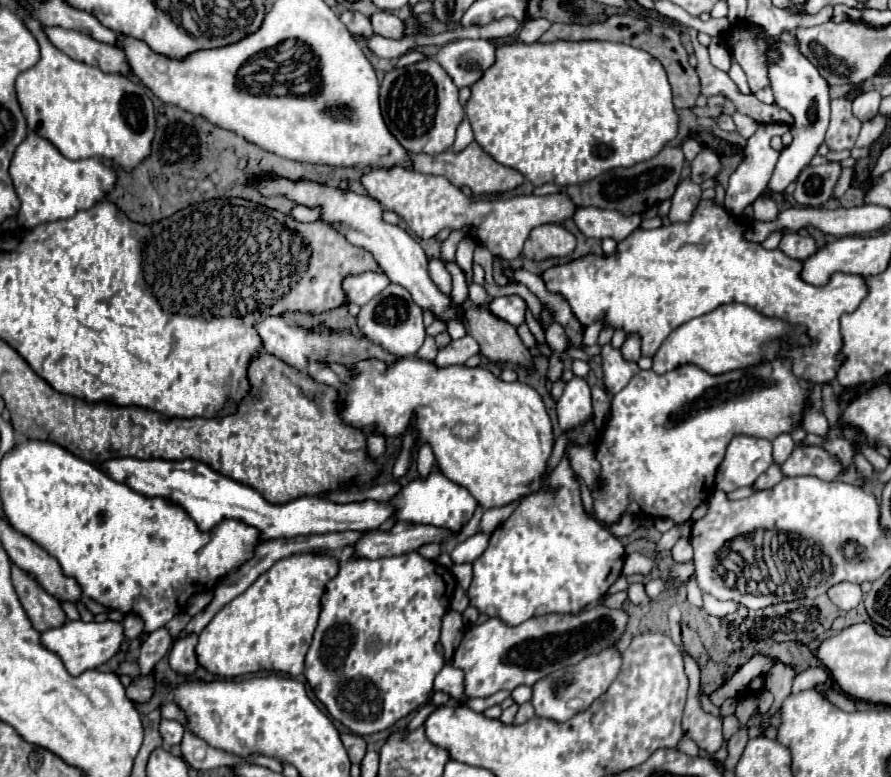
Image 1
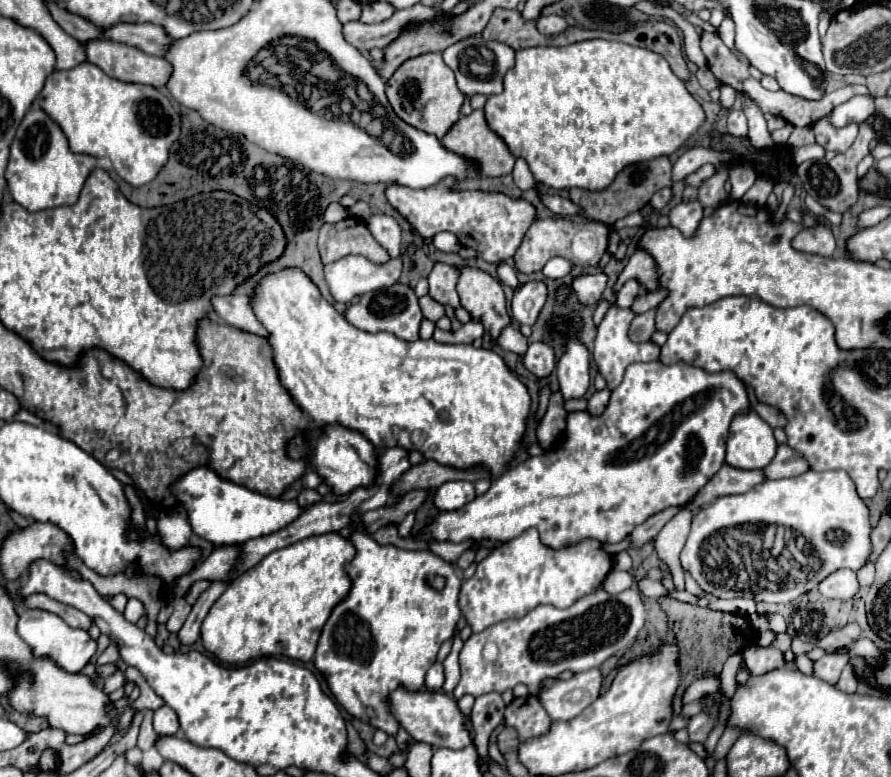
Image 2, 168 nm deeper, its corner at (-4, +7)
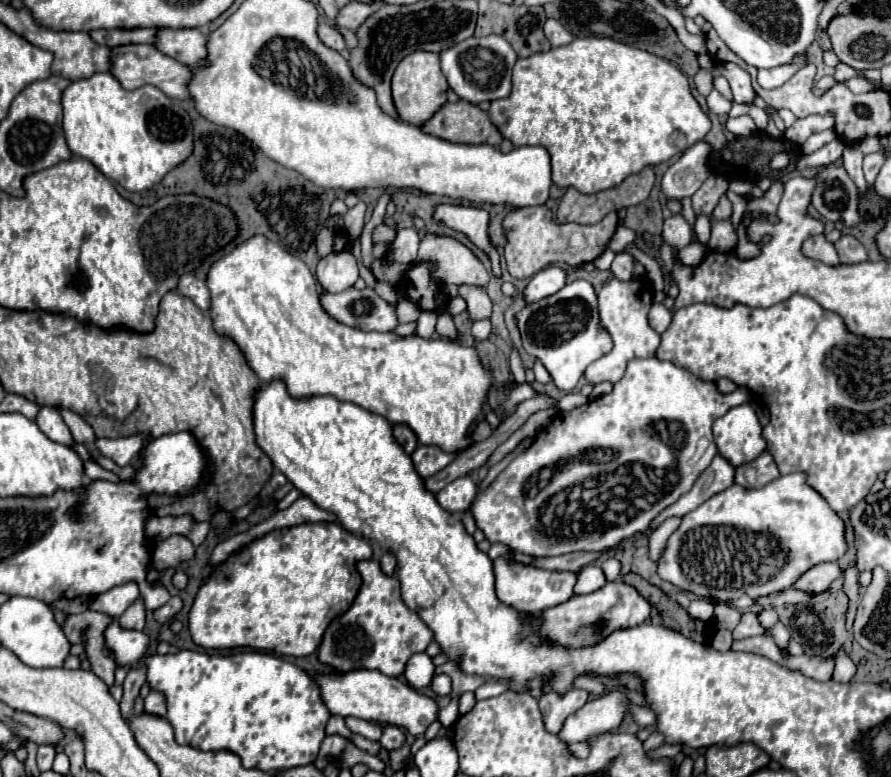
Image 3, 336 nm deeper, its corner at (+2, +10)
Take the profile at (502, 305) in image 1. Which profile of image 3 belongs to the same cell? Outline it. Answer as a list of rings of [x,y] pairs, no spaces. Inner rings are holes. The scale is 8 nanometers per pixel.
[[[556,265],[546,267],[530,279],[530,283],[524,291],[524,299],[526,299],[526,303],[536,303],[548,295],[554,295],[564,285],[566,285],[566,269],[556,267]]]

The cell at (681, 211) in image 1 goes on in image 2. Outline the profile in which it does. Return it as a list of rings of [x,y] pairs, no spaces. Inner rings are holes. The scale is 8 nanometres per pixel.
[[[690,200],[690,202],[680,202],[678,206],[674,206],[670,210],[670,224],[676,226],[678,230],[682,230],[684,236],[692,236],[704,216],[704,208],[698,200]]]

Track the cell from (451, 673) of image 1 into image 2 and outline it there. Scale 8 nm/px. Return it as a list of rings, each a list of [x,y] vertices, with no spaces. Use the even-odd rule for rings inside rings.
[[[436,662],[426,674],[426,686],[428,690],[442,690],[442,684],[444,684],[444,668],[442,662]]]

